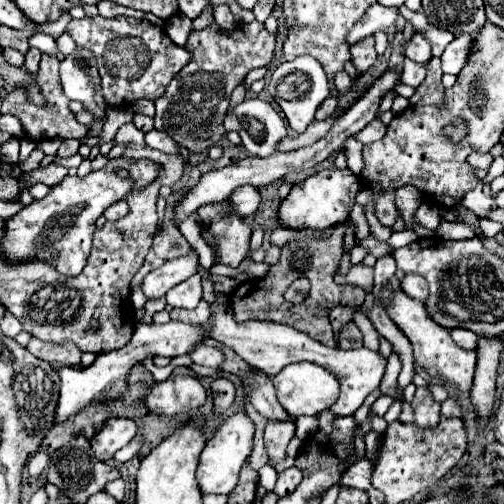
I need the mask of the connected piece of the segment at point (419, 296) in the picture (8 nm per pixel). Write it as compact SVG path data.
M409 274L405 276L405 280L401 282L401 290L409 296L409 298L415 298L415 300L425 300L429 298L429 288L427 288L427 282L417 276L417 274Z

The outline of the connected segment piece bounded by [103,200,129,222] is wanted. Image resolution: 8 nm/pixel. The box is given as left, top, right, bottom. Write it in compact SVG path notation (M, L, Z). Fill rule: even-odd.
M119 200L119 202L115 202L115 204L111 204L111 208L109 210L105 210L105 218L107 220L111 220L111 222L115 222L115 220L119 220L121 216L125 216L129 212L129 206L125 204L125 200Z

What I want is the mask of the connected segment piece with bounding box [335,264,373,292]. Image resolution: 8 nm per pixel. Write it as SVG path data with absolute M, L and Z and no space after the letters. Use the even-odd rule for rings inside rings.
M357 264L349 270L347 276L335 276L337 282L341 284L353 284L353 286L359 286L363 288L365 292L371 292L371 286L373 286L373 268L367 268L363 264Z

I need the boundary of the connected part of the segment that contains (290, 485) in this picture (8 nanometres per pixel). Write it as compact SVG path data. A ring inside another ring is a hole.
M295 466L283 470L283 472L279 474L279 478L277 478L277 484L275 484L277 496L287 496L287 494L291 494L291 492L299 486L301 478L303 478L303 476L301 476L301 470L297 470Z

